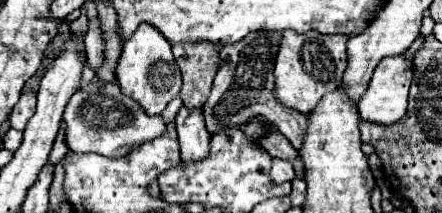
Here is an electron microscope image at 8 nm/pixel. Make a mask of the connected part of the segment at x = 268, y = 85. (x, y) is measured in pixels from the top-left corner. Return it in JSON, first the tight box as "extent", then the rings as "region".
{"extent":[202,32,306,150],"region":[[[254,32],[254,36],[246,36],[246,40],[228,44],[222,48],[222,56],[226,56],[226,64],[222,64],[222,72],[214,78],[212,92],[202,108],[206,128],[210,134],[216,134],[226,128],[240,128],[244,122],[254,118],[256,114],[262,114],[270,124],[276,124],[276,128],[290,140],[290,144],[298,150],[302,144],[302,128],[306,128],[306,116],[298,114],[294,108],[278,102],[274,96],[274,52],[278,52],[278,36],[276,32]]]}

